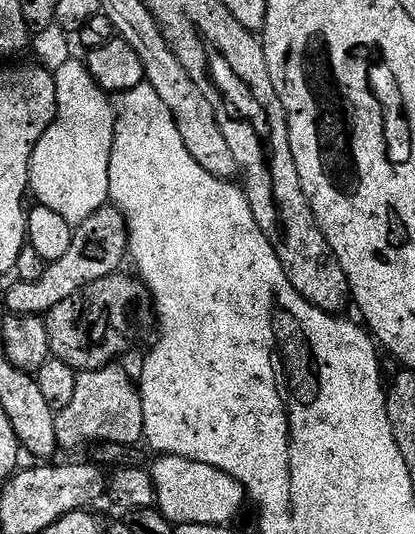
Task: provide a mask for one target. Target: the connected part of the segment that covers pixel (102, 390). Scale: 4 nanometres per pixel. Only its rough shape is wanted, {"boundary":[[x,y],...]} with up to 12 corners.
{"boundary":[[120,365],[77,374],[56,446],[144,439],[137,384]]}

